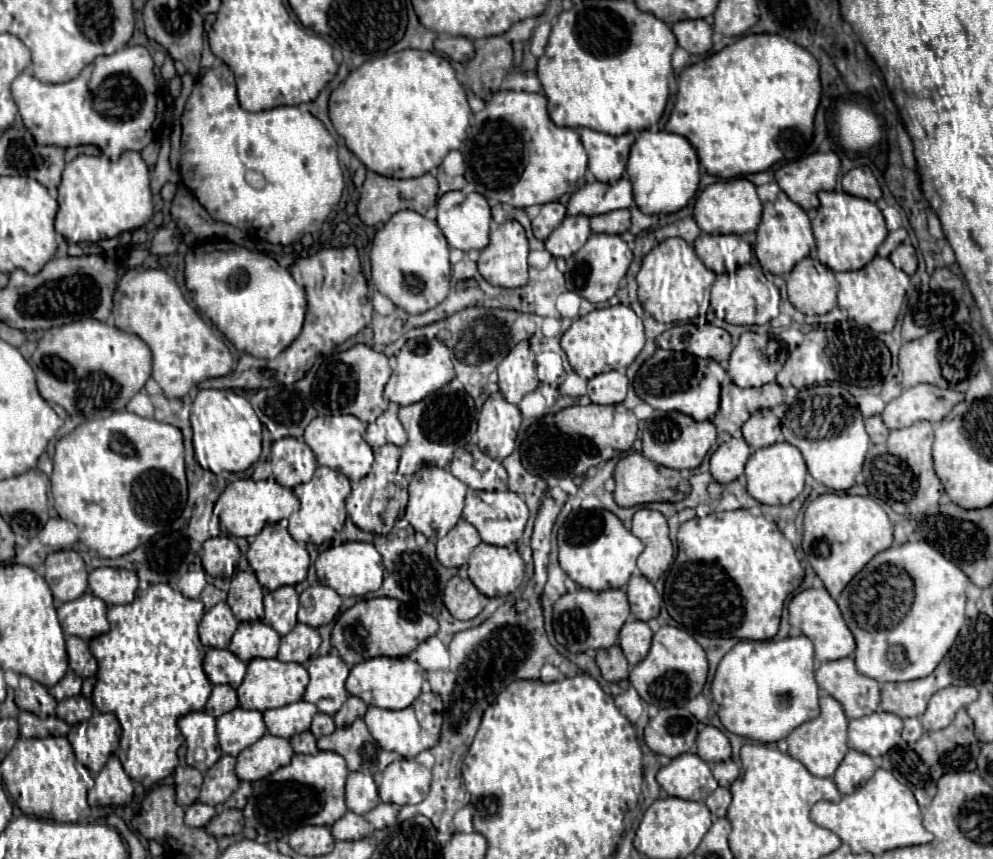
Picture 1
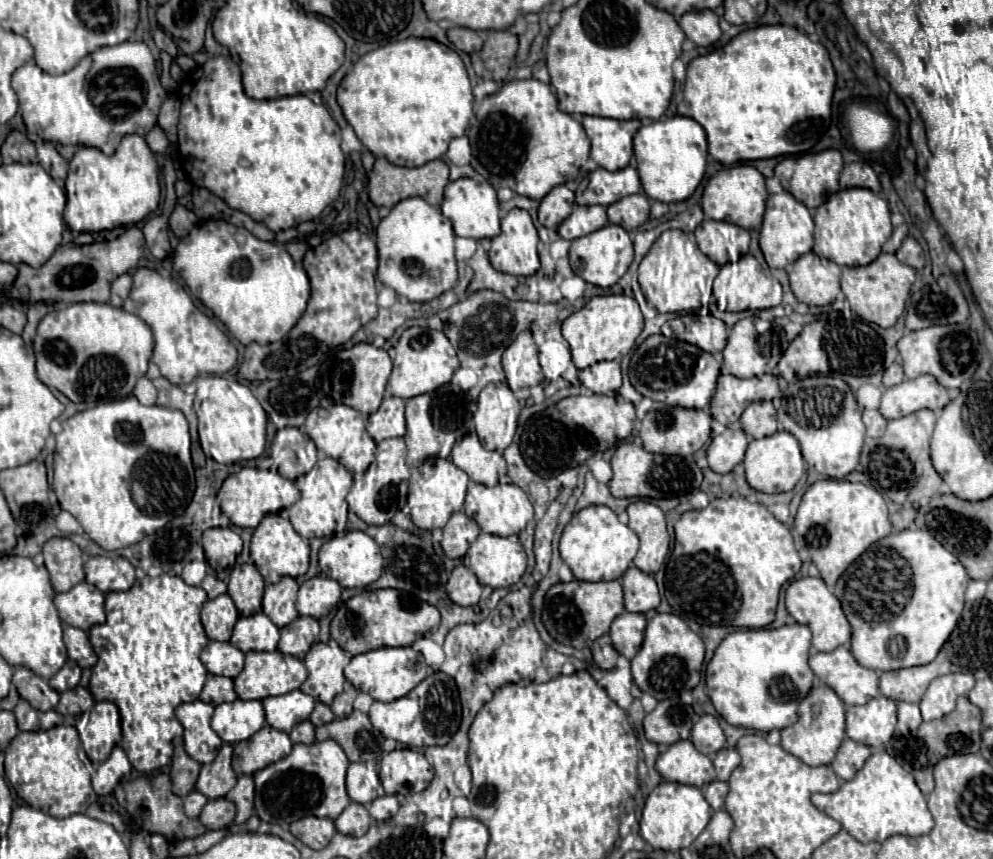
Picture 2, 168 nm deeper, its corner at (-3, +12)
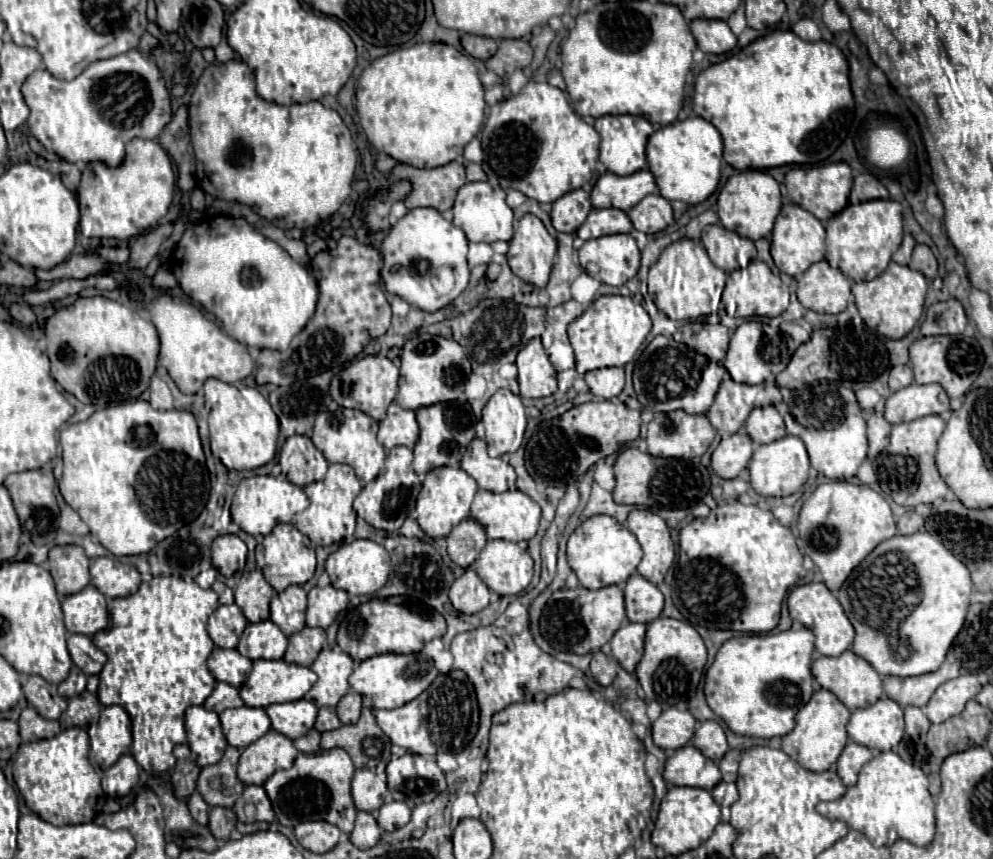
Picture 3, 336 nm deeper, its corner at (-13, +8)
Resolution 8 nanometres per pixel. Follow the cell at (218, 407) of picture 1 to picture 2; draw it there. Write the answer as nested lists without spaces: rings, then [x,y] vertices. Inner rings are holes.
[[[198,376],[196,400],[198,434],[206,456],[220,464],[234,464],[258,458],[266,448],[266,422],[268,416],[250,388],[224,376]]]

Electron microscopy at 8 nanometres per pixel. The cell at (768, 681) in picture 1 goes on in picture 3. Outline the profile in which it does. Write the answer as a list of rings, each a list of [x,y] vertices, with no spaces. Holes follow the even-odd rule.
[[[808,628],[786,630],[778,634],[742,634],[722,644],[714,664],[706,672],[706,702],[736,734],[774,738],[784,736],[796,726],[798,710],[810,700],[814,692],[814,678],[810,672],[814,652],[814,634]]]

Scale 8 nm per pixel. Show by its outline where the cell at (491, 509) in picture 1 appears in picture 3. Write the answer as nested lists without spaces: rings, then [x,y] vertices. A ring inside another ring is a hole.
[[[510,465],[510,478],[508,484],[510,488],[502,494],[496,492],[488,492],[488,490],[478,490],[472,502],[472,518],[476,522],[480,522],[486,530],[488,538],[502,538],[508,542],[520,542],[520,540],[530,540],[540,524],[540,506],[524,492],[520,492],[515,486],[516,473]]]

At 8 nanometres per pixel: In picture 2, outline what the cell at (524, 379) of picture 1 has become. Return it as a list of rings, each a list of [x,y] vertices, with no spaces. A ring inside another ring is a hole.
[[[532,332],[518,334],[518,338],[506,348],[502,356],[508,386],[512,390],[538,386],[542,382],[542,368],[538,364],[538,348],[532,340]]]

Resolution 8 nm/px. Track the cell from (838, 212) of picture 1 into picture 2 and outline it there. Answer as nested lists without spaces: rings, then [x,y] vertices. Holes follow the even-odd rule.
[[[846,188],[832,194],[814,212],[816,250],[838,266],[866,266],[882,252],[882,244],[892,234],[888,202],[868,188]]]

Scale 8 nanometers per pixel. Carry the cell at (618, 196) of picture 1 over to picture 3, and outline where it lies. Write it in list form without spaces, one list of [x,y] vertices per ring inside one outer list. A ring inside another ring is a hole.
[[[640,170],[630,176],[606,172],[592,188],[590,200],[594,208],[618,208],[628,212],[652,192],[656,192],[656,182],[650,170]]]

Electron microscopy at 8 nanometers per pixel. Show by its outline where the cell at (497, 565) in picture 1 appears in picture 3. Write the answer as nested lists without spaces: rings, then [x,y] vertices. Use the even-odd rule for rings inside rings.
[[[488,540],[474,562],[474,570],[482,582],[500,596],[520,594],[534,574],[528,550],[508,540]]]

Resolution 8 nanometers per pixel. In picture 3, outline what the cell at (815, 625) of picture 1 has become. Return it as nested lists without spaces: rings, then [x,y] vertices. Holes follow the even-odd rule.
[[[810,582],[810,584],[800,584],[796,586],[790,596],[788,596],[788,610],[790,618],[800,622],[802,626],[810,628],[816,636],[816,650],[824,656],[840,656],[844,650],[848,650],[854,642],[854,626],[850,624],[848,616],[844,614],[842,604],[838,598],[826,588],[826,584]]]

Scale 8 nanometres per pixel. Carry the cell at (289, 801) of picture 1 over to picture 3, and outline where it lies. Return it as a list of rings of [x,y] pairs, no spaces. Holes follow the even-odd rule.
[[[342,748],[318,750],[314,754],[300,752],[292,768],[278,770],[266,780],[264,790],[272,802],[276,820],[282,826],[292,828],[298,822],[306,822],[306,816],[312,820],[312,814],[324,814],[326,822],[350,834],[350,830],[354,828],[356,812],[358,812],[350,794],[352,776],[354,776],[354,764],[350,756],[346,754],[346,750]]]

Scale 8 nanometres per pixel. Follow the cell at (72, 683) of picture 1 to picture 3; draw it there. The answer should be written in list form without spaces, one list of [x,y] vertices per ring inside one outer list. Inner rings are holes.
[[[76,666],[70,670],[70,676],[58,686],[58,694],[62,694],[62,698],[78,696],[84,690],[86,690],[86,674]]]

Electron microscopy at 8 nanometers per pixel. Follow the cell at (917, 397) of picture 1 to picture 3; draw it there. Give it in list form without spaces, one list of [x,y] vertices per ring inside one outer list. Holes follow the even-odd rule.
[[[910,384],[886,400],[884,418],[890,424],[912,422],[928,414],[942,414],[950,410],[950,398],[938,384]]]

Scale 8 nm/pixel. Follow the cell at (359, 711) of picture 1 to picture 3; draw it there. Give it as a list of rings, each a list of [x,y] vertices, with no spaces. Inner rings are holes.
[[[350,690],[336,706],[336,714],[342,724],[356,724],[360,718],[360,710],[362,710],[362,696],[354,690]]]

